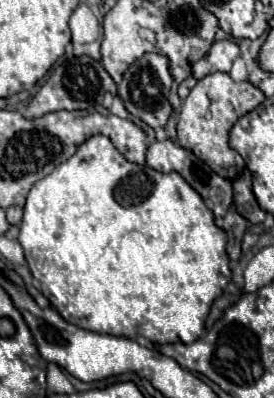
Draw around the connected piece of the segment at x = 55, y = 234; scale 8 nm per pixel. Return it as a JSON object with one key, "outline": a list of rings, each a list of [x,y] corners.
{"outline":[[[101,134],[85,140],[79,146],[79,150],[75,152],[75,156],[71,156],[67,162],[59,164],[49,176],[45,176],[33,184],[33,188],[27,196],[27,204],[25,204],[23,224],[21,224],[21,232],[19,232],[19,244],[25,250],[31,274],[41,282],[43,296],[63,316],[63,320],[67,320],[69,324],[75,324],[79,328],[93,330],[93,332],[115,334],[115,336],[125,336],[125,338],[143,336],[159,346],[175,344],[175,342],[183,342],[183,344],[195,342],[203,332],[205,318],[209,314],[213,300],[217,296],[221,296],[221,292],[225,290],[225,286],[231,280],[229,260],[227,260],[227,252],[225,252],[227,236],[223,236],[223,230],[215,226],[213,212],[203,204],[201,196],[177,172],[161,174],[161,172],[155,172],[149,168],[149,178],[147,178],[145,166],[127,162],[125,156],[113,146],[113,142]]]}

